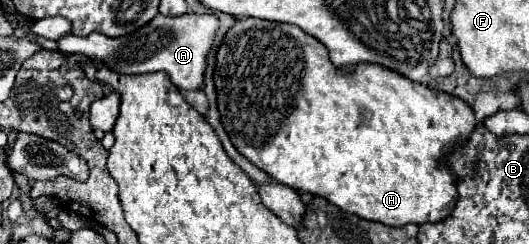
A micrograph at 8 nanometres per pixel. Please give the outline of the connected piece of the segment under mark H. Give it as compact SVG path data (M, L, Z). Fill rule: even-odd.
M239 19L225 33L215 53L213 83L221 123L231 143L273 181L321 195L343 211L389 227L435 223L451 215L445 207L457 199L457 181L439 161L445 145L461 145L475 127L473 109L459 97L413 83L383 65L337 69L315 37L297 25L265 19ZM265 145L277 149L277 157L269 163L259 157Z

